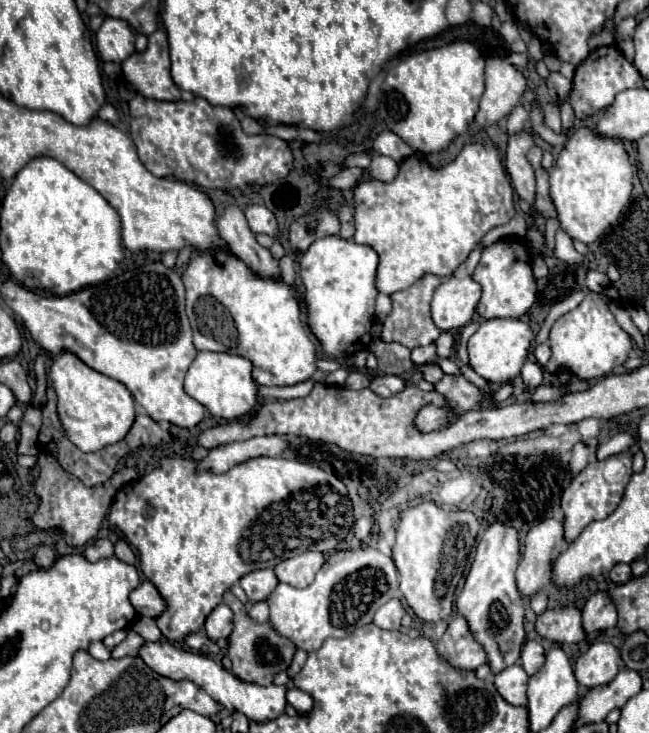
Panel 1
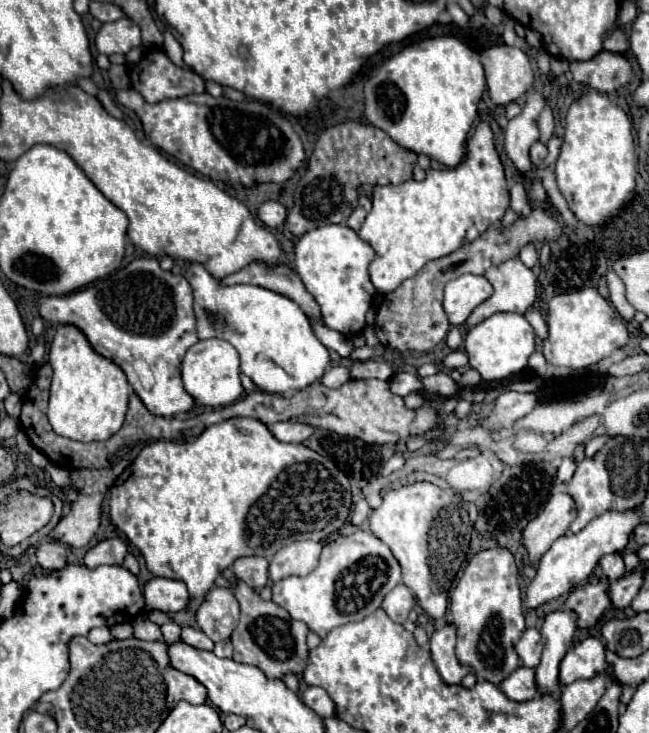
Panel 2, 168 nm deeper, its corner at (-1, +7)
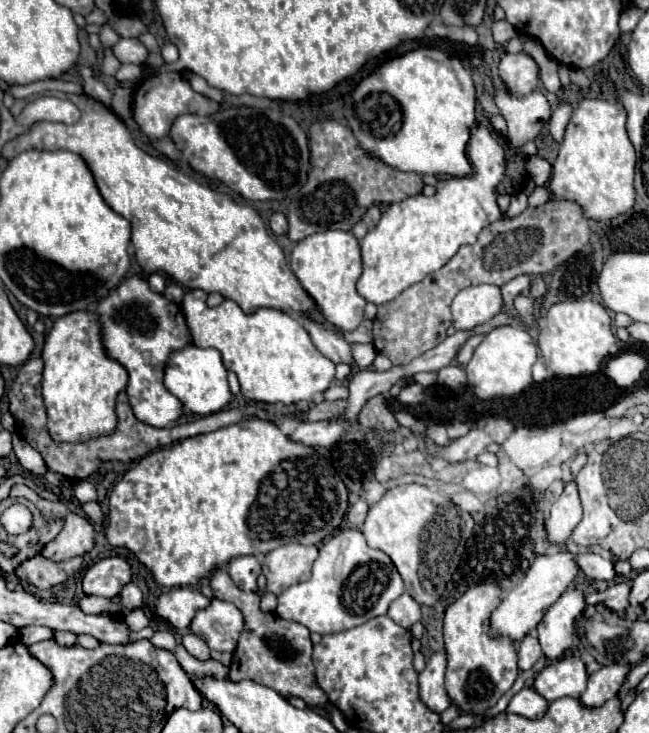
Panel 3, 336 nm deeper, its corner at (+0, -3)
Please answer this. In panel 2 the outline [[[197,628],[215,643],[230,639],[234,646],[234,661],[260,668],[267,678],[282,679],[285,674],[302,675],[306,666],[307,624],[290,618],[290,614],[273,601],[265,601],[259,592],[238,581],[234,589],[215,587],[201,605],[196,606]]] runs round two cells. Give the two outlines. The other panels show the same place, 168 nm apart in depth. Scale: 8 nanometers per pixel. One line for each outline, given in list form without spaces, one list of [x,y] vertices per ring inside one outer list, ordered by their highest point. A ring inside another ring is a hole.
[[[242,581],[232,591],[239,604],[238,624],[229,638],[234,646],[234,661],[258,667],[271,679],[282,679],[288,673],[301,676],[309,653],[307,624],[290,618],[275,602],[262,600],[259,592]]]
[[[226,587],[210,589],[195,611],[197,628],[215,643],[229,639],[238,624],[239,604],[233,591]]]

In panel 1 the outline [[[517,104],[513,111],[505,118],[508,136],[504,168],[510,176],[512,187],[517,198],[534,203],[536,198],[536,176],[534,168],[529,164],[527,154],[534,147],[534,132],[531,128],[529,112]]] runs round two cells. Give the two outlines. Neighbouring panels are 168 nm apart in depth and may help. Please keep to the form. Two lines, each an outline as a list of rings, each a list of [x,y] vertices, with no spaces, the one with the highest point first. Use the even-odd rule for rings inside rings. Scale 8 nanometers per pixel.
[[[517,104],[508,117],[505,118],[504,123],[507,123],[507,130],[504,132],[505,135],[514,135],[514,133],[518,133],[519,131],[527,131],[534,134],[531,128],[531,119],[529,119],[530,114],[523,107],[523,104]]]
[[[519,131],[508,136],[504,168],[510,176],[512,187],[517,198],[534,203],[536,198],[536,176],[534,168],[529,164],[527,154],[534,147],[534,134]]]

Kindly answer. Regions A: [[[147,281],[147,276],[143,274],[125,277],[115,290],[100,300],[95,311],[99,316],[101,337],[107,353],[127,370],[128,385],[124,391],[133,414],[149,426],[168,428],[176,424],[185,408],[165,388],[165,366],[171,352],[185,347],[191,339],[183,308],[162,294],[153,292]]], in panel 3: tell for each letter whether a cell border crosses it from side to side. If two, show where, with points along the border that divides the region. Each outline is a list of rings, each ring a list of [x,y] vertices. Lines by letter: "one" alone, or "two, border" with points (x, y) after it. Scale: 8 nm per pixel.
A: one

